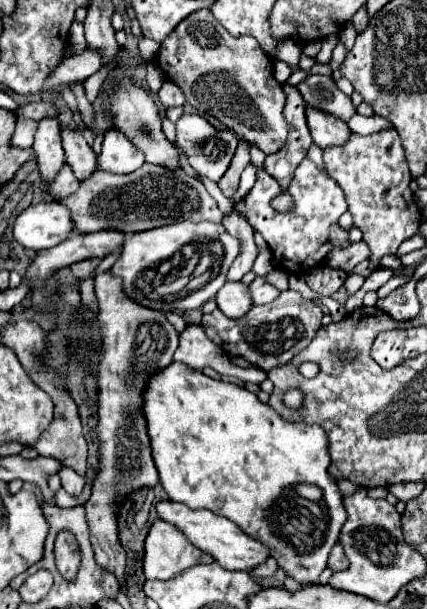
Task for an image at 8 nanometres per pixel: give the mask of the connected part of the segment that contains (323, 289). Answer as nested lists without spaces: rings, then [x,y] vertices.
[[[315,268],[305,276],[307,286],[321,294],[321,296],[331,296],[337,292],[337,288],[343,284],[345,280],[345,272],[343,270],[333,270],[333,268]]]

